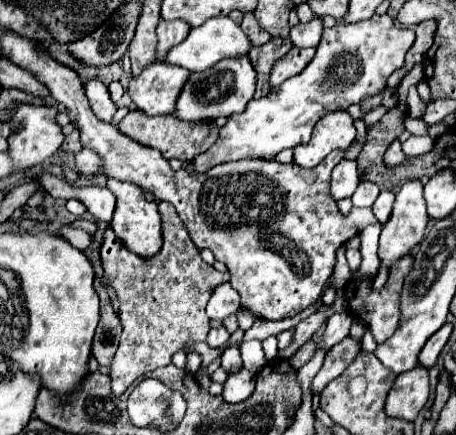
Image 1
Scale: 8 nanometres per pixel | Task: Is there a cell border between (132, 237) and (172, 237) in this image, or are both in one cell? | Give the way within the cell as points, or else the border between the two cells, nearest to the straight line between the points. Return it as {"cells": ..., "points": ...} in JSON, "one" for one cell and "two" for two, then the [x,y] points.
{"cells":"two","points":[[151,257],[153,255],[156,255],[158,253],[158,250],[161,250],[161,247],[163,246],[162,227],[160,218]]}

